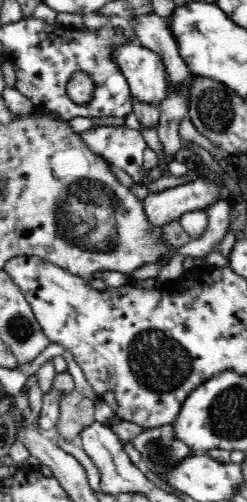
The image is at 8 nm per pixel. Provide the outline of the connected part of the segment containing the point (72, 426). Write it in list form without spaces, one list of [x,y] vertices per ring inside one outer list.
[[[78,391],[64,392],[58,400],[57,431],[67,441],[79,443],[79,431],[94,419],[94,400]]]

